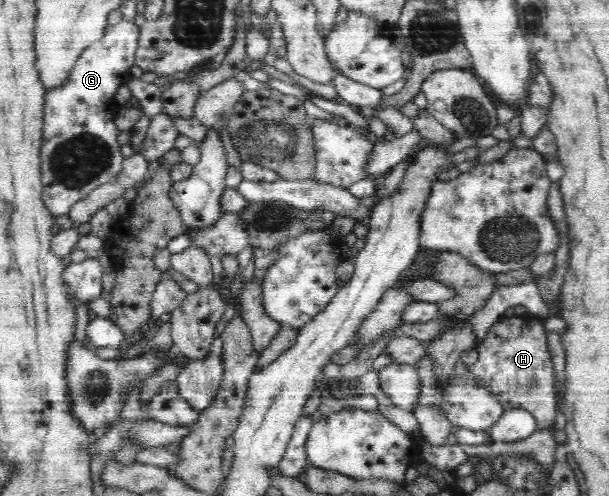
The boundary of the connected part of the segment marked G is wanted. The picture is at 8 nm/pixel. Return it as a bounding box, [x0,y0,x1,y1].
[40,22,140,217]

